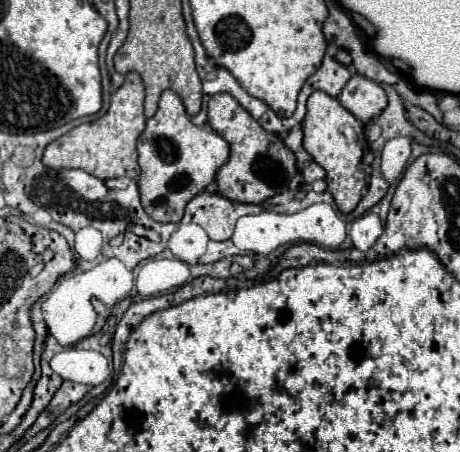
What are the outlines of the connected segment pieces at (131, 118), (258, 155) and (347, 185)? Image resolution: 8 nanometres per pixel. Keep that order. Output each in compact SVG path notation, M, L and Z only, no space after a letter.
M127 73L125 83L111 95L109 111L89 125L79 125L45 147L43 165L51 169L83 169L85 173L111 179L111 177L131 177L137 179L141 169L137 163L137 139L145 131L143 115L145 87L139 73Z
M219 93L209 101L209 125L213 131L225 137L231 145L229 161L217 171L219 193L231 201L239 203L263 203L265 199L287 189L287 157L283 151L289 151L283 141L267 133L249 113L243 109L229 93Z
M313 91L307 99L307 115L303 119L303 147L311 153L311 157L327 171L327 191L333 195L337 209L341 213L349 213L361 201L367 181L357 179L357 171L363 171L363 149L367 145L363 123L353 117L339 99L327 95L325 91Z

